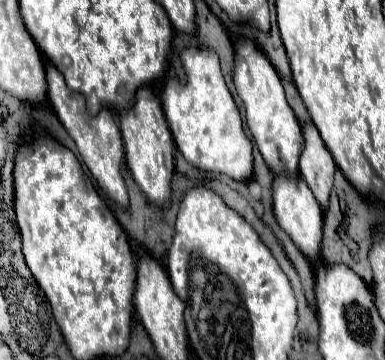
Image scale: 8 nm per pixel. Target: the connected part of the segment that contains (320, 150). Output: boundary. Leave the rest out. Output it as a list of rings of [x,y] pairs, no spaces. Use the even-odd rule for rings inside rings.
[[[312,123],[304,125],[302,133],[304,133],[304,149],[300,155],[300,175],[312,189],[312,193],[318,199],[318,203],[322,205],[322,209],[326,209],[332,181],[334,181],[336,163],[334,163],[330,151],[326,149],[318,129]]]

